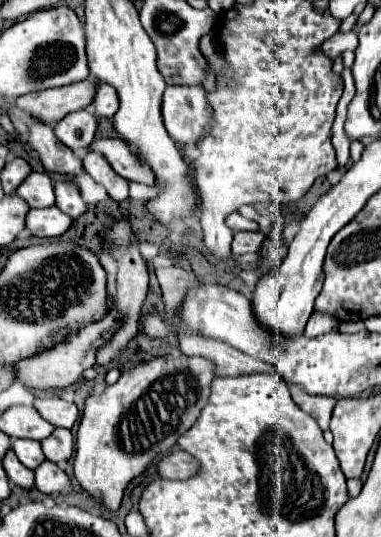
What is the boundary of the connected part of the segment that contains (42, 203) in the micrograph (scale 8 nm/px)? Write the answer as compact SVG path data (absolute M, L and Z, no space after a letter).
M30 173L18 185L16 195L22 197L30 207L52 207L54 205L52 179L46 173Z

